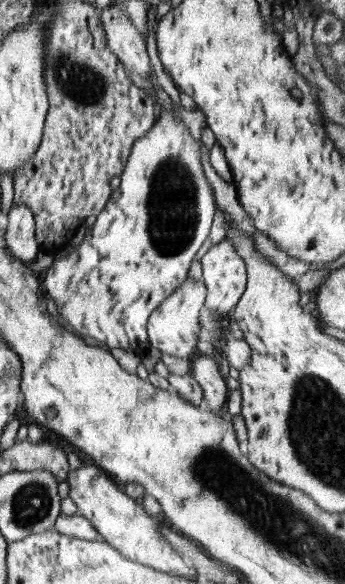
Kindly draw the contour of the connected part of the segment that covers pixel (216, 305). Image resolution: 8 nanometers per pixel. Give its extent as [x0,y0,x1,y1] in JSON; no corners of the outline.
[200,238,247,320]

